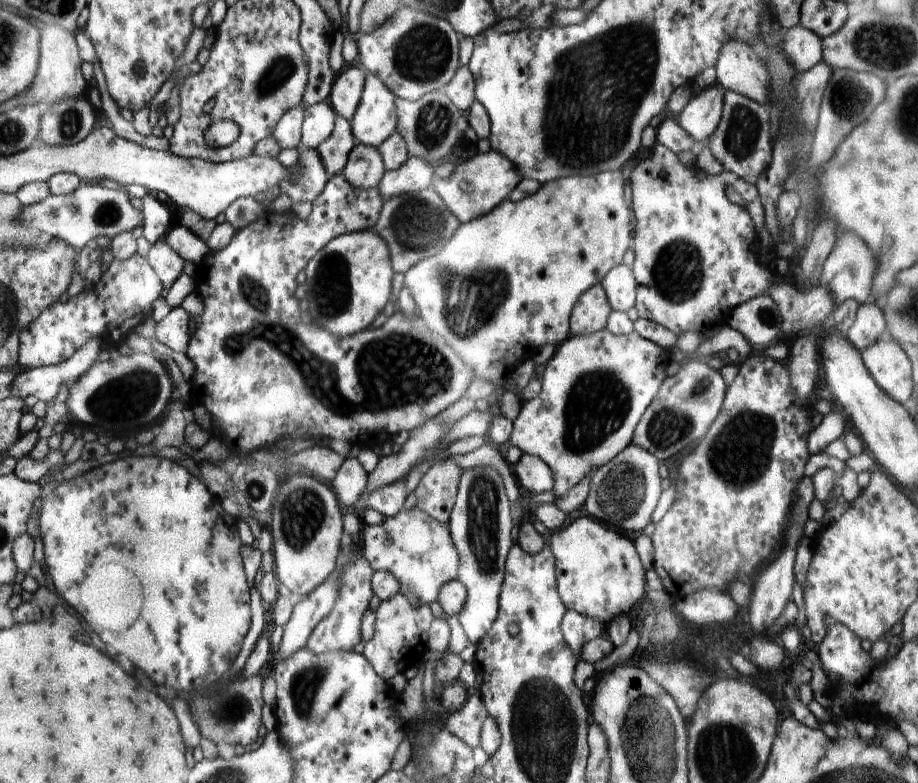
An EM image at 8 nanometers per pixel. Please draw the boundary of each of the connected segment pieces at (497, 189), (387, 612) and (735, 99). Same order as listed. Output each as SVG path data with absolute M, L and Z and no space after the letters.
M491 148L487 154L475 154L469 162L457 164L455 172L447 180L441 180L439 176L435 176L433 188L439 192L439 196L443 196L449 210L463 224L467 224L495 212L495 208L507 202L509 196L515 192L515 188L523 184L523 180L525 180L525 174L519 170L519 166L505 154L499 154Z
M399 594L395 600L389 602L381 602L379 610L377 610L377 634L373 638L373 642L369 642L365 646L365 656L371 662L371 666L375 668L375 672L379 672L379 676L383 676L385 680L403 674L411 668L419 668L423 664L423 656L429 652L431 654L431 626L433 626L435 618L433 612L429 608L429 604L419 604L413 606L409 602L409 596Z
M723 90L723 114L719 128L709 140L705 140L705 146L723 166L723 170L733 172L749 184L757 184L773 162L773 144L775 140L769 134L769 108L743 94Z

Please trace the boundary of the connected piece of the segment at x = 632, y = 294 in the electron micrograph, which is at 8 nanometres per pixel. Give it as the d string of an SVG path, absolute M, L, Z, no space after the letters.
M619 264L615 266L603 280L611 312L627 312L633 306L633 298L637 298L637 280L633 270Z

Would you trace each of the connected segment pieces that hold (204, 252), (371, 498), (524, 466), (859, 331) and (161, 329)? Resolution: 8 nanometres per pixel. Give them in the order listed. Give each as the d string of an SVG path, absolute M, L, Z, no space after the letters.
M175 226L169 236L165 238L175 250L179 250L179 254L193 264L203 262L209 254L211 254L211 246L207 242L203 242L199 236L195 236L193 230L189 230L187 226Z
M399 480L373 490L367 496L367 508L381 512L385 518L393 518L393 516L399 516L399 512L403 512L405 498L407 498L405 480Z
M523 454L523 458L513 466L513 470L519 478L519 484L527 492L541 494L547 490L555 490L555 472L541 456Z
M863 302L857 310L857 320L845 334L847 342L857 350L865 350L867 346L875 344L879 338L883 338L887 332L885 318L881 312L881 306L875 302Z
M175 308L167 318L163 318L155 326L155 338L169 346L173 352L187 356L191 352L191 340L193 340L193 316L187 314L185 308Z

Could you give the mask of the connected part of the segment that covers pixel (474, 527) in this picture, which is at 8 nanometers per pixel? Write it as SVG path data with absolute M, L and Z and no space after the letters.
M481 466L463 472L459 486L459 500L455 504L449 526L463 558L459 570L459 582L463 582L463 586L467 586L469 590L467 606L457 618L469 642L477 646L487 636L487 632L491 632L499 616L503 584L507 578L507 560L517 542L513 502L509 498L503 474L497 468Z

